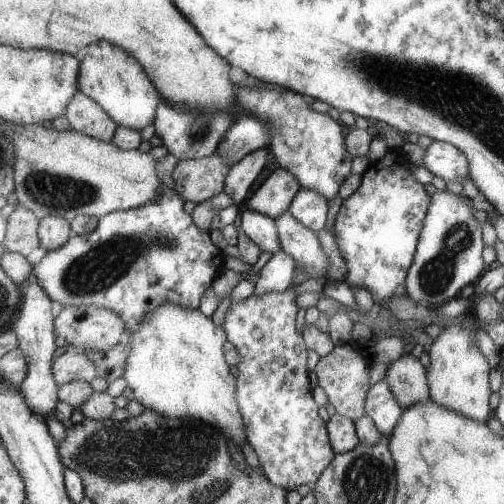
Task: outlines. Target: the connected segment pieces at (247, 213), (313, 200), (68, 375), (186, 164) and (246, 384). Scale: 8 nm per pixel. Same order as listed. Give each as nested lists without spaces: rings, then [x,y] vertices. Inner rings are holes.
[[[242,207],[238,225],[255,243],[259,244],[262,251],[270,251],[270,254],[273,255],[282,249],[273,218],[248,207]]]
[[[301,187],[300,192],[293,198],[292,206],[288,212],[293,214],[298,222],[301,222],[310,230],[318,232],[326,224],[328,212],[328,199],[322,196],[316,189]]]
[[[67,353],[53,360],[53,377],[58,386],[72,381],[92,382],[98,376],[96,365],[90,361],[86,353]]]
[[[214,153],[201,159],[179,161],[173,170],[175,190],[188,202],[200,204],[223,192],[223,184],[230,167]]]
[[[296,287],[287,288],[284,292],[265,292],[258,296],[252,294],[239,304],[231,304],[222,325],[228,340],[240,353],[236,391],[246,425],[247,442],[258,456],[263,475],[274,486],[284,490],[314,485],[336,456],[332,442],[328,440],[327,424],[320,420],[317,402],[312,400],[312,386],[306,368],[308,350],[294,326],[298,314],[298,308],[294,304],[296,294]]]

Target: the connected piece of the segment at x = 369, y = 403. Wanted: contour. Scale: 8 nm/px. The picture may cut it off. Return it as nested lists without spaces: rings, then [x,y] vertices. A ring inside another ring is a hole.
[[[378,381],[369,388],[365,398],[365,415],[375,422],[384,436],[393,432],[402,413],[404,407],[386,381]]]

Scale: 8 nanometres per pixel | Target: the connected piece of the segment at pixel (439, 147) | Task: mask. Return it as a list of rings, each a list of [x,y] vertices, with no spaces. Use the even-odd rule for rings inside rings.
[[[432,141],[425,149],[424,167],[434,176],[448,182],[463,182],[469,176],[467,156],[453,144],[442,141]]]

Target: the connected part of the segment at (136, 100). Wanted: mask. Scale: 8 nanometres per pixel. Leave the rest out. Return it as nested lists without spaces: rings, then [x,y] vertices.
[[[100,41],[90,45],[80,56],[80,60],[79,91],[95,99],[110,114],[118,128],[128,127],[141,131],[153,122],[157,106],[161,104],[159,92],[137,59],[112,43]]]

